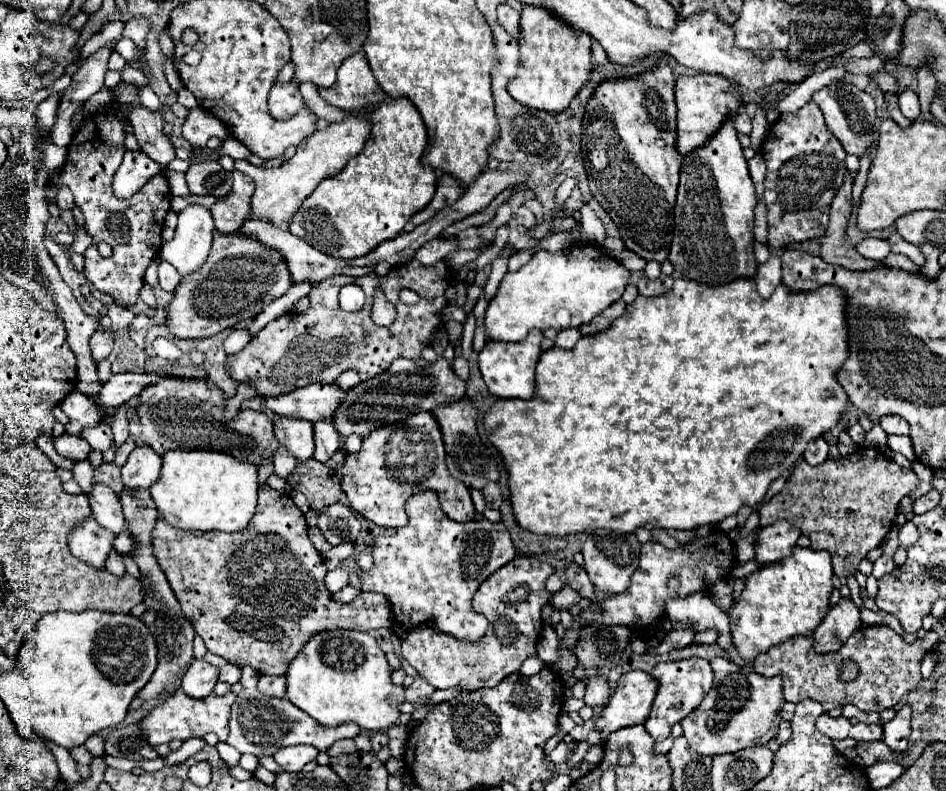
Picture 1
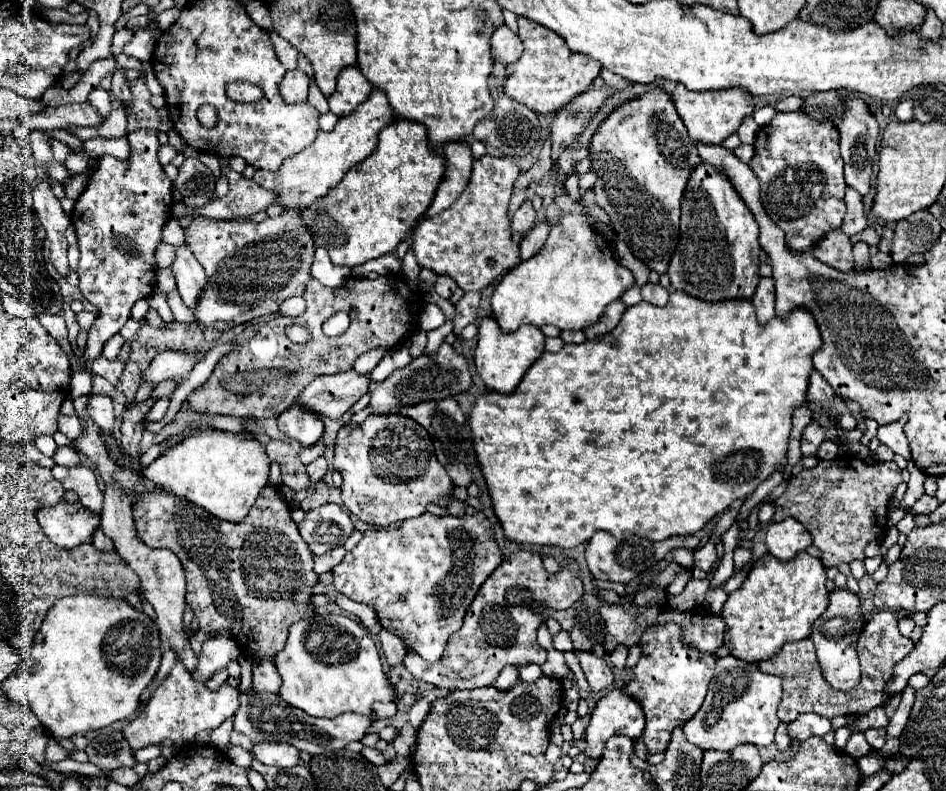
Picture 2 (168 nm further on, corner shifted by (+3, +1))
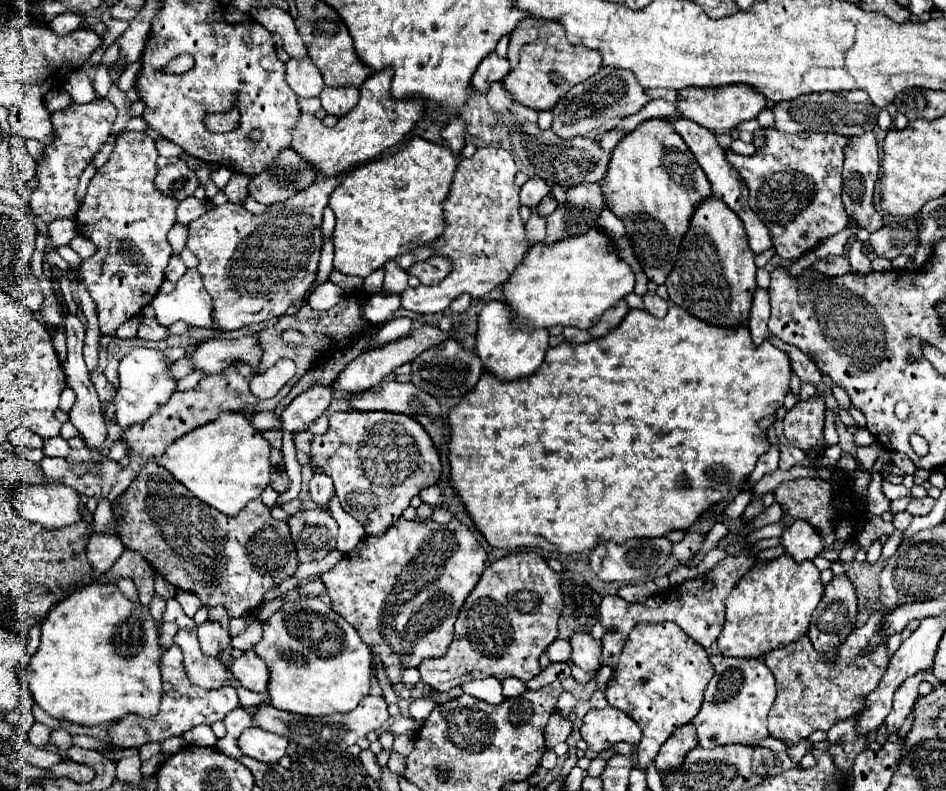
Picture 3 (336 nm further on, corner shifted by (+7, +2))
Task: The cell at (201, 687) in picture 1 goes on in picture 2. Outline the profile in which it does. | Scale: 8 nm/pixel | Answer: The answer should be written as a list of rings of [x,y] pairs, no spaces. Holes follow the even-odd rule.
[[[214,635],[202,643],[202,653],[198,657],[198,669],[194,679],[198,683],[206,683],[206,679],[218,669],[226,667],[230,661],[240,657],[238,643],[230,635]]]

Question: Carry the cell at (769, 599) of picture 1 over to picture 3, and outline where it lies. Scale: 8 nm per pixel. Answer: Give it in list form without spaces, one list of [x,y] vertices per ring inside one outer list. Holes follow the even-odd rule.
[[[782,554],[780,558],[758,562],[726,598],[726,624],[716,642],[720,652],[734,658],[760,658],[774,648],[796,642],[808,632],[810,616],[822,600],[822,592],[820,570],[812,560],[798,564],[788,554]]]

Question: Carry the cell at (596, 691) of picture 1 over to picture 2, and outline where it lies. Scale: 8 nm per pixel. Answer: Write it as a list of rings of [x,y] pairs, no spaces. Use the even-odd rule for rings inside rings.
[[[576,649],[576,655],[580,659],[580,665],[584,669],[584,675],[592,687],[592,691],[602,691],[602,689],[608,689],[612,683],[614,683],[614,675],[612,675],[612,669],[608,667],[608,663],[600,657],[596,657],[594,653],[590,651],[578,651]]]

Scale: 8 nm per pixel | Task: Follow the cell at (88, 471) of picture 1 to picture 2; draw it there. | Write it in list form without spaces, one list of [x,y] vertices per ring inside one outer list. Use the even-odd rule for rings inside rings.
[[[58,447],[52,459],[54,459],[54,463],[66,465],[66,467],[72,467],[72,465],[78,465],[80,463],[78,451],[74,447]]]

